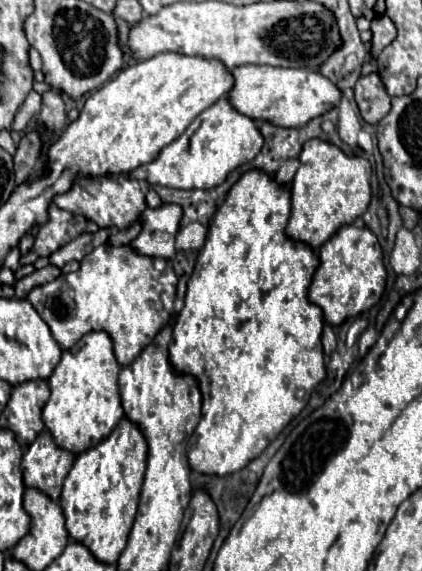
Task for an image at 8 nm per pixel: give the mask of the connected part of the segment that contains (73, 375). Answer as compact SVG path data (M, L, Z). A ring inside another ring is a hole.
M89 332L73 348L63 352L61 362L49 378L51 398L43 408L43 422L59 448L71 450L73 454L85 452L109 436L125 416L117 386L119 370L113 342L105 332Z

